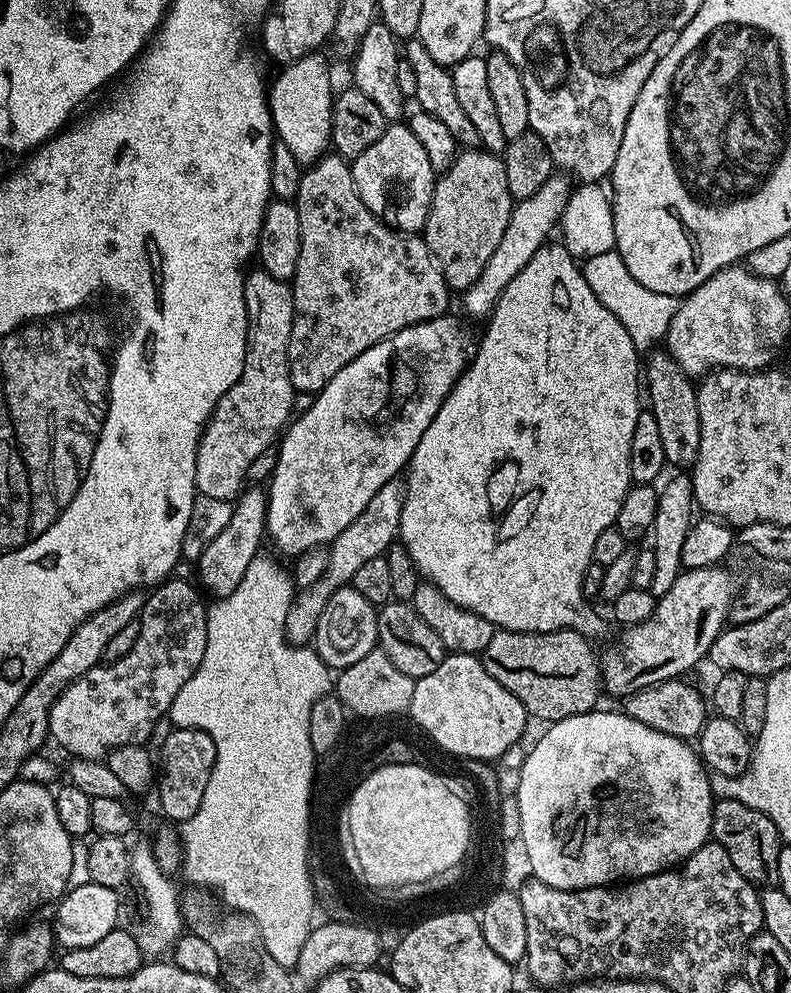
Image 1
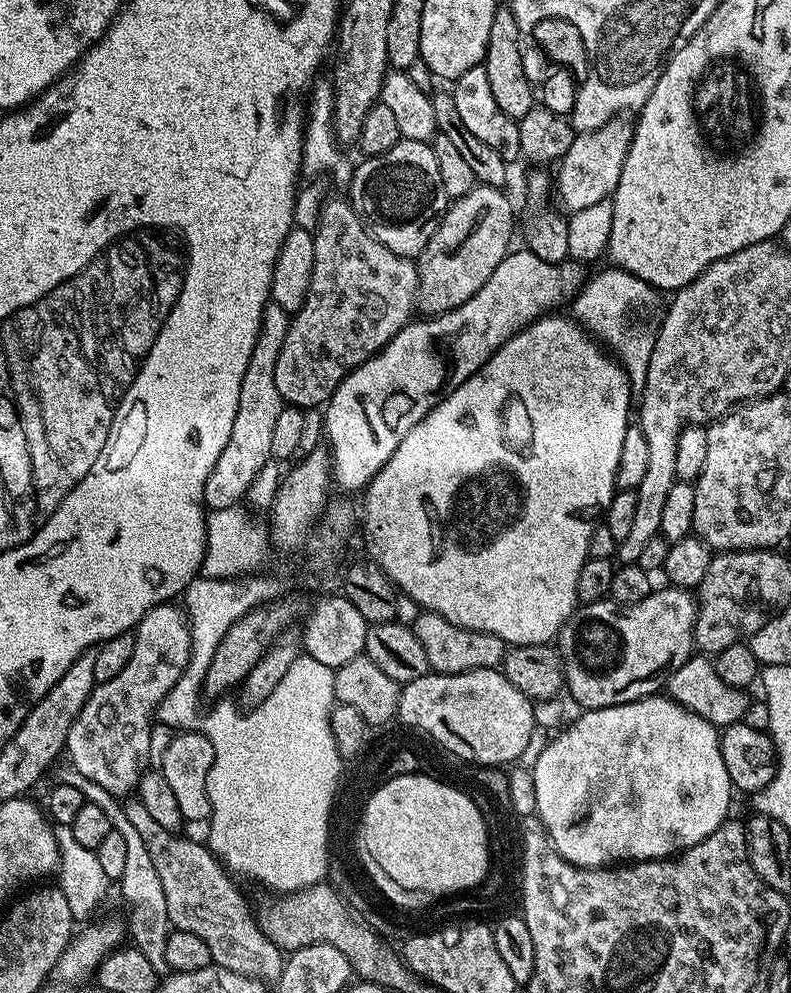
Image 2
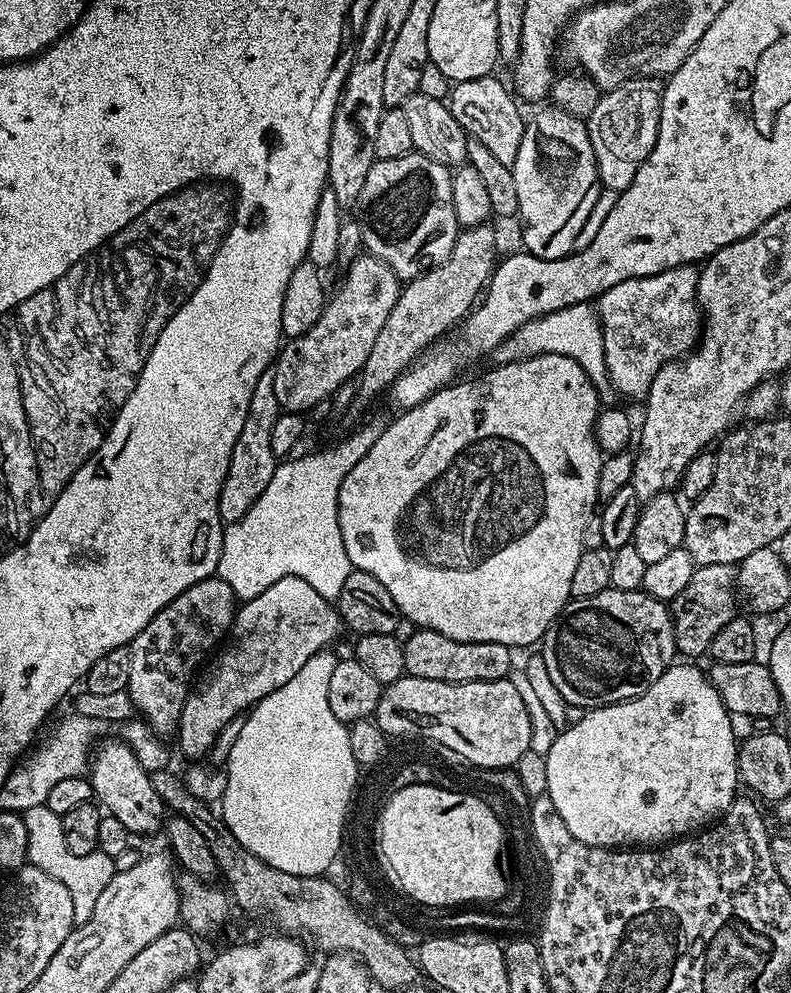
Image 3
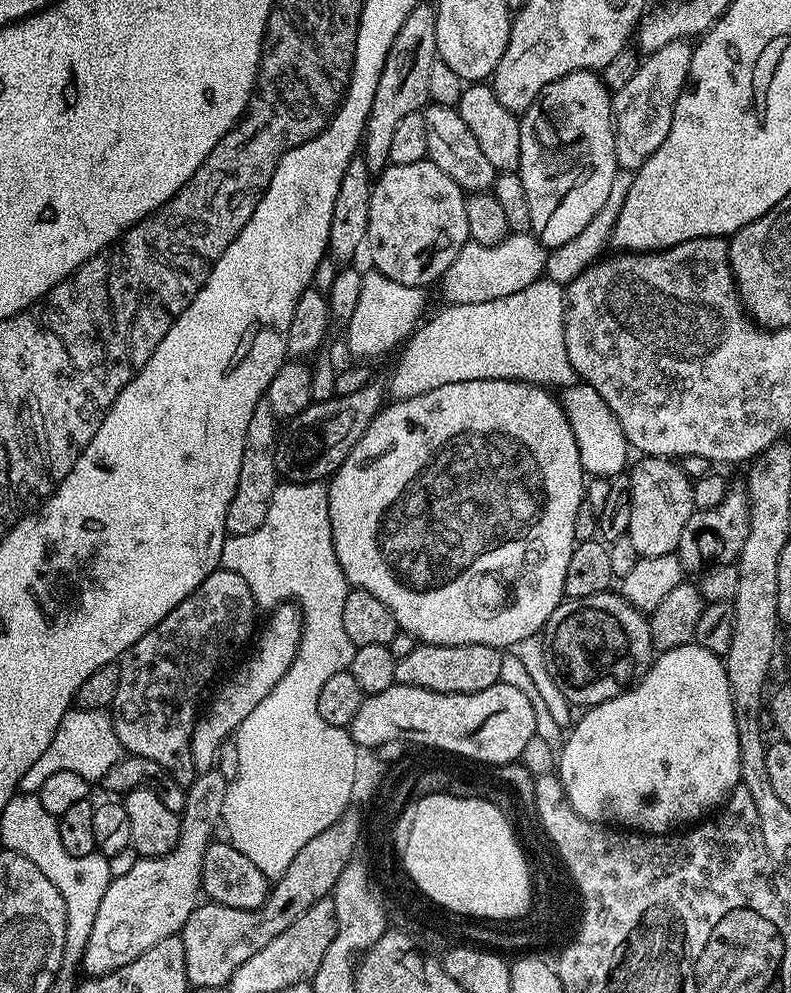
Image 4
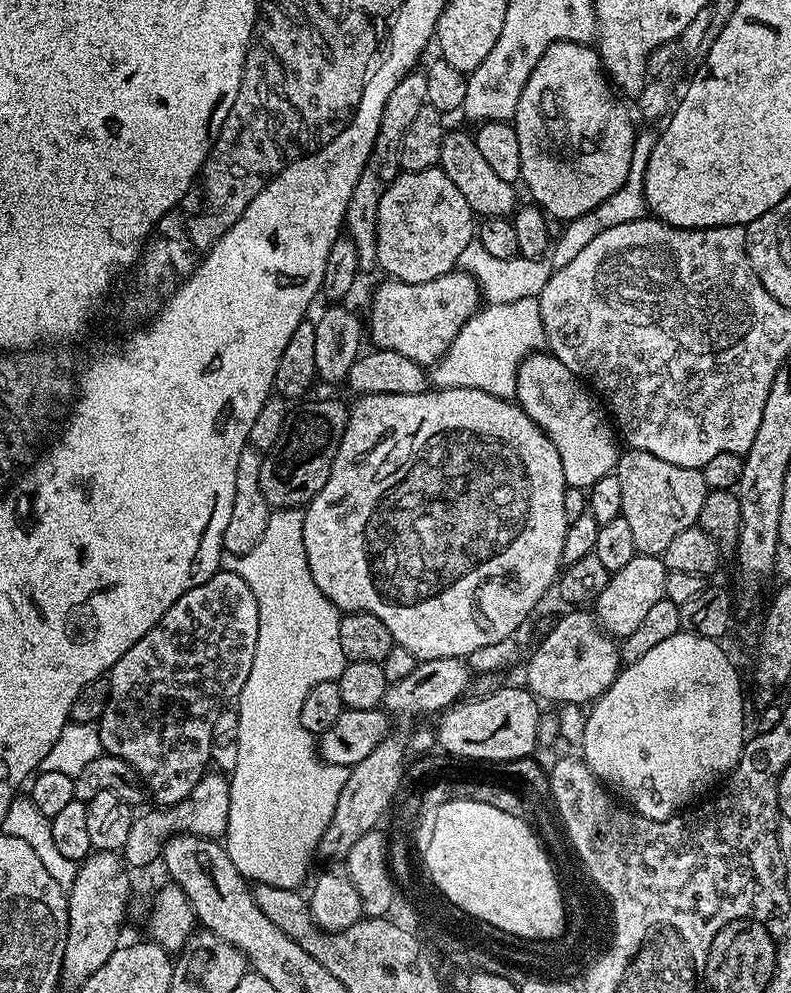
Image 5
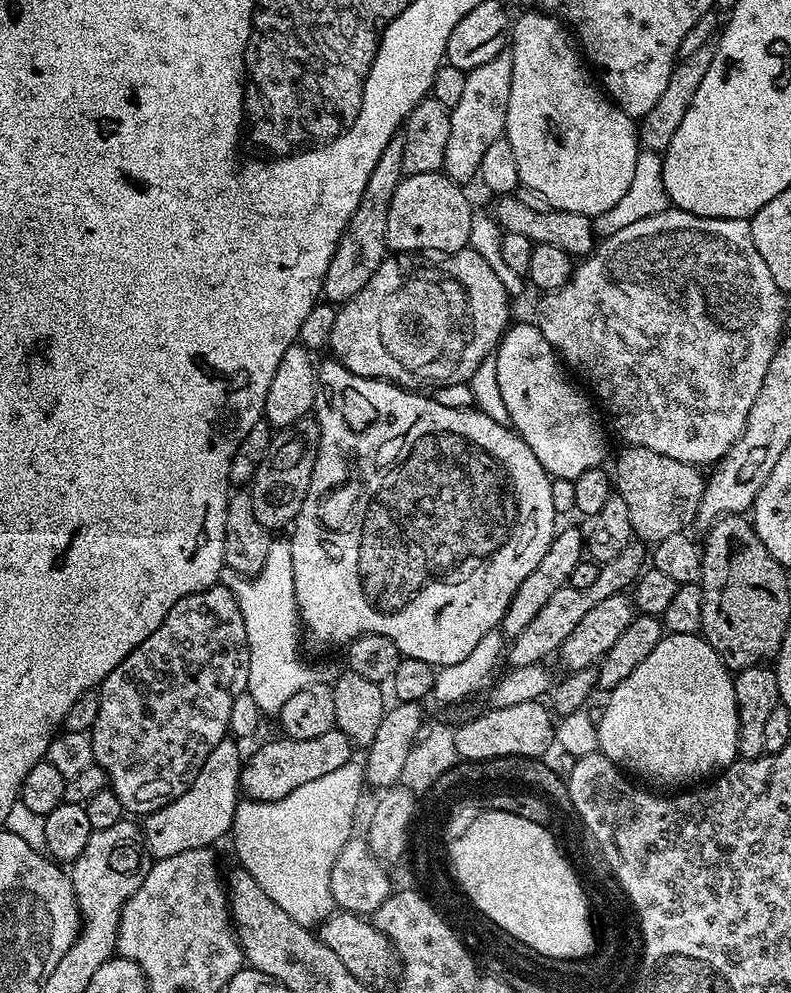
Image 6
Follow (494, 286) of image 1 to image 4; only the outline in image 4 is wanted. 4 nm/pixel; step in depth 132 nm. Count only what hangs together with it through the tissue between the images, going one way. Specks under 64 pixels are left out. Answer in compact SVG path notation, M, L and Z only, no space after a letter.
M686 40L668 42L649 53L640 63L634 77L619 85L612 97L612 119L615 130L616 163L623 171L635 172L654 150L662 146L670 132L674 106L688 81L693 45Z

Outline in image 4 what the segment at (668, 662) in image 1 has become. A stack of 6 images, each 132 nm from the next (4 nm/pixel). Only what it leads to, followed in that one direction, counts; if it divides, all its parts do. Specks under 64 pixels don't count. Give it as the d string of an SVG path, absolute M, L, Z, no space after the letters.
M612 590L594 594L590 598L561 600L554 614L550 614L542 633L545 640L546 666L572 706L591 706L614 698L619 692L635 684L648 671L654 659L648 616Z

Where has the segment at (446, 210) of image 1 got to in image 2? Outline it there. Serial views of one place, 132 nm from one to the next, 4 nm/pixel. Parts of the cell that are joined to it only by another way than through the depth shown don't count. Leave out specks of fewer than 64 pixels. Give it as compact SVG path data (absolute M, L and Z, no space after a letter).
M477 183L470 194L449 203L436 233L418 257L418 308L421 313L429 317L440 316L462 306L462 302L474 298L474 294L486 286L486 278L494 274L494 266L508 256L513 247L512 227L516 224L516 216L506 193L504 188Z

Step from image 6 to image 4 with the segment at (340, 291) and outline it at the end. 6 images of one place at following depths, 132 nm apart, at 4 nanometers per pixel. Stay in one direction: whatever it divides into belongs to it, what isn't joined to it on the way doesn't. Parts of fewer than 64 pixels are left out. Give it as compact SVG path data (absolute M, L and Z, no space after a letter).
M417 2L414 10L410 10L406 22L402 22L402 30L398 30L386 54L368 123L364 125L362 157L372 174L379 173L389 163L390 141L402 118L406 118L406 114L411 112L421 111L429 103L430 69L436 59L436 6L432 2Z

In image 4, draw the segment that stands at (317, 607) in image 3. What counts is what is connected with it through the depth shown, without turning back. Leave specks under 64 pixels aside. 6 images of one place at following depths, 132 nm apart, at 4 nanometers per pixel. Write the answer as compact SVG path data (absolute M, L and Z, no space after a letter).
M291 603L279 604L267 613L268 621L259 629L255 637L256 649L244 660L244 665L221 686L216 697L197 715L196 725L190 738L190 758L194 761L196 773L210 771L217 767L220 747L224 739L231 737L237 728L246 722L246 718L270 694L270 690L281 680L288 667L296 661L296 651L300 645L300 635L304 629L302 613L299 607Z

